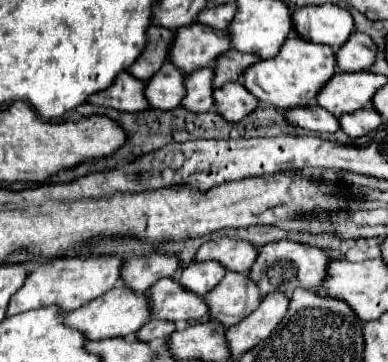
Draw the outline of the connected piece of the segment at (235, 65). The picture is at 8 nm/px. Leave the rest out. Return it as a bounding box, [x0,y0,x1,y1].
[213,50,259,88]

